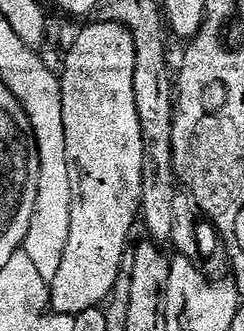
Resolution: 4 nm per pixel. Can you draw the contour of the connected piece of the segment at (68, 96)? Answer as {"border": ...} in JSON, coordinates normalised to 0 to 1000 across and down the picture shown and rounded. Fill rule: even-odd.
{"border":[[[402,60],[303,118],[266,172],[266,211],[242,221],[258,399],[275,405],[275,480],[299,532],[299,622],[275,758],[258,758],[258,795],[201,867],[201,915],[221,949],[311,952],[430,915],[414,909],[467,882],[480,837],[516,798],[529,713],[545,677],[566,677],[578,637],[590,432],[553,317],[553,118],[488,60]]]}

